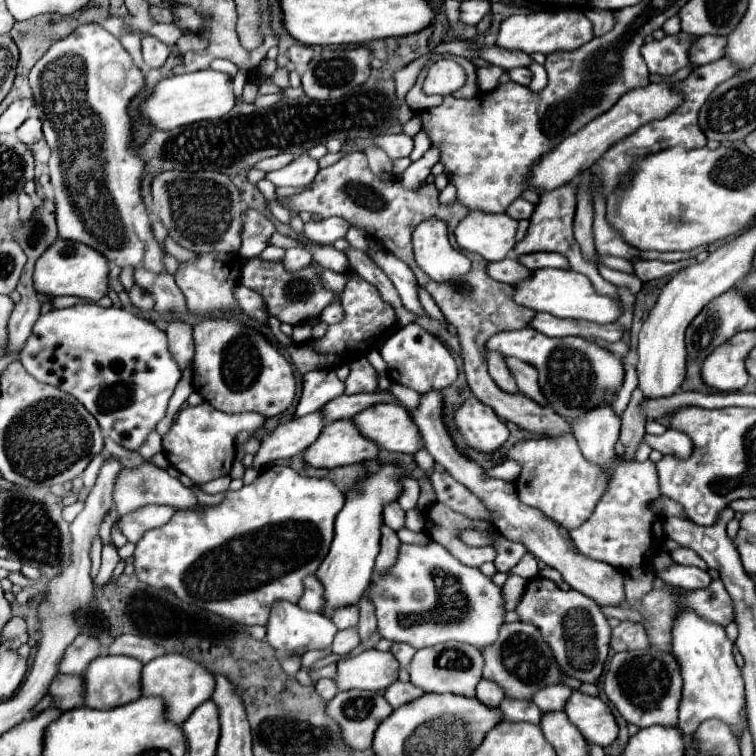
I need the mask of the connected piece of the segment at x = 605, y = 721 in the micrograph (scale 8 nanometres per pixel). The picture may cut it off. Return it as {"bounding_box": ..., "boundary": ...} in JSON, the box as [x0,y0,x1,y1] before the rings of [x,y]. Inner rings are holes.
{"bounding_box":[564,690,618,746],"boundary":[[[578,690],[572,692],[564,706],[570,722],[582,732],[582,736],[600,746],[610,746],[618,738],[618,724],[606,702],[596,696],[586,696]]]}

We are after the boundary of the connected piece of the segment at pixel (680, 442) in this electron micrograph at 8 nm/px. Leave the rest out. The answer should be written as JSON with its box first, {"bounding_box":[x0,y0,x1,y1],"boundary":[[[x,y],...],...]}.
{"bounding_box":[644,428,692,458],"boundary":[[[668,428],[660,436],[644,434],[644,442],[652,450],[658,450],[662,454],[672,454],[672,456],[678,456],[678,458],[688,458],[688,454],[692,454],[692,440],[686,434],[672,430],[672,428]]]}

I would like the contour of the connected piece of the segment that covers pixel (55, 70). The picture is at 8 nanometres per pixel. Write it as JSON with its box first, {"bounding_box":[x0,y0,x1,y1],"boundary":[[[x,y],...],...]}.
{"bounding_box":[30,24,186,316],"boundary":[[[84,24],[78,26],[70,36],[66,36],[64,40],[58,40],[50,46],[50,50],[36,62],[36,66],[30,72],[30,86],[34,92],[34,100],[36,100],[36,108],[38,108],[38,116],[44,122],[44,138],[48,142],[48,146],[52,148],[52,156],[50,156],[50,178],[52,178],[52,186],[54,186],[54,200],[56,200],[56,220],[58,220],[58,232],[60,238],[64,240],[72,240],[72,242],[82,242],[90,248],[94,248],[96,252],[100,252],[104,258],[108,258],[110,264],[116,264],[118,268],[134,268],[134,284],[140,286],[144,292],[148,292],[154,298],[154,310],[158,314],[164,312],[178,312],[180,316],[184,316],[186,312],[186,298],[184,294],[178,290],[174,276],[168,274],[164,270],[164,250],[158,244],[158,240],[152,234],[152,224],[150,224],[150,210],[144,204],[144,198],[140,194],[140,182],[144,176],[144,160],[136,154],[134,150],[134,130],[132,130],[132,116],[128,114],[128,104],[132,102],[132,98],[146,86],[144,74],[140,68],[134,66],[132,56],[124,50],[124,46],[120,44],[120,40],[116,36],[112,36],[108,30],[104,30],[100,24]]]}

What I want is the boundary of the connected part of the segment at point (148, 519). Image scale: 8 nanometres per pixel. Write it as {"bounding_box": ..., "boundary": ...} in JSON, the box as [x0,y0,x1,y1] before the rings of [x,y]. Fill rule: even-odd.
{"bounding_box":[120,506,176,542],"boundary":[[[144,506],[144,510],[136,510],[120,518],[122,534],[128,538],[128,542],[136,542],[148,530],[164,526],[174,512],[176,510],[170,506]]]}

